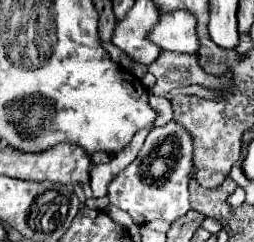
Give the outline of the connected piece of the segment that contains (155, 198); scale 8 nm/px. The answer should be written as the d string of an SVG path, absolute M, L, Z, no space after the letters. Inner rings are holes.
M175 120L165 126L153 128L139 150L137 158L121 170L109 184L109 200L113 206L125 210L135 224L147 224L151 220L179 220L189 212L187 176L193 166L193 142L189 132Z

